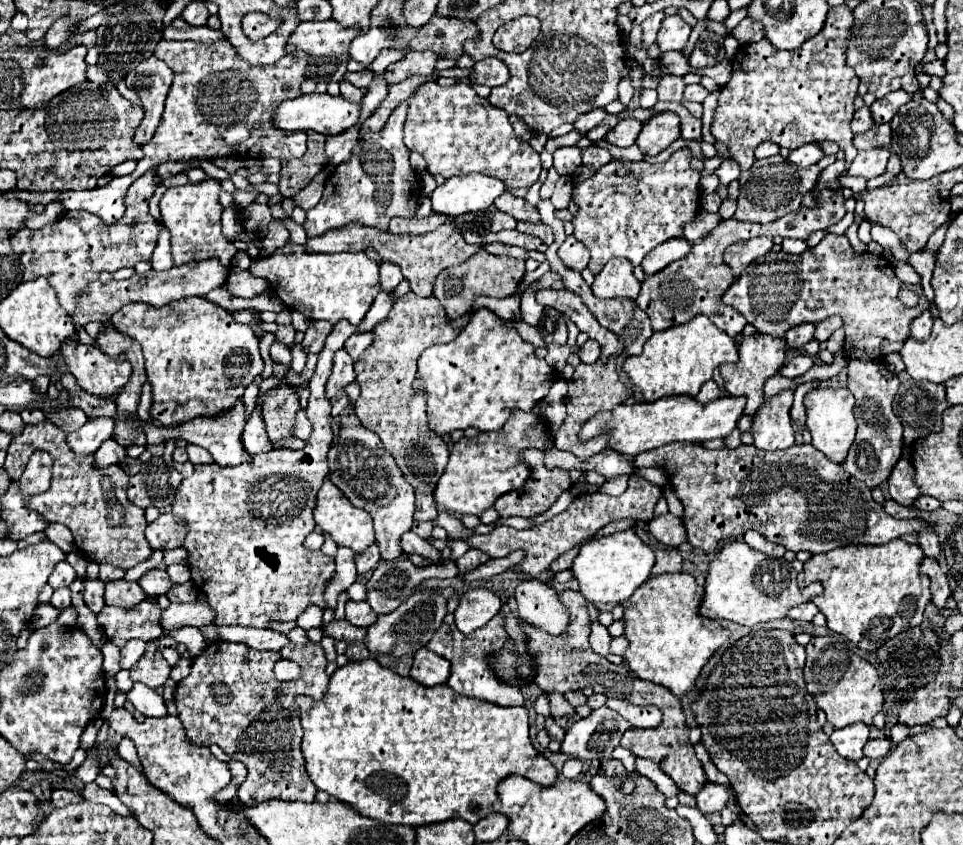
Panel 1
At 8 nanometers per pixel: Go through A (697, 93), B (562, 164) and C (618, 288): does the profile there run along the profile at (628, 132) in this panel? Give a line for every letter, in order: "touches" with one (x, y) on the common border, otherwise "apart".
A: apart
B: apart
C: apart

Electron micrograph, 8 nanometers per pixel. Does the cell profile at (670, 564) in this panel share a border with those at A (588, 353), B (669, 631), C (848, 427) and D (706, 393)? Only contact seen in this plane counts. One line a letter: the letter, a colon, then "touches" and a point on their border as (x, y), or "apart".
A: apart
B: touches (666, 572)
C: apart
D: apart

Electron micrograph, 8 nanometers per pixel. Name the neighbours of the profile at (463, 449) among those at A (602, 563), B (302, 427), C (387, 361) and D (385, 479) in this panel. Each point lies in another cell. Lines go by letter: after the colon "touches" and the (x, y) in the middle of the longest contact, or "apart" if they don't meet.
A: apart
B: apart
C: touches (438, 481)
D: apart

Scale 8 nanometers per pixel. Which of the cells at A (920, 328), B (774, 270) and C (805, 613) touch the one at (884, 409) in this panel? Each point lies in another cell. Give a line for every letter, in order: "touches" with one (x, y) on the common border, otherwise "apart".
A: apart
B: touches (864, 360)
C: apart

